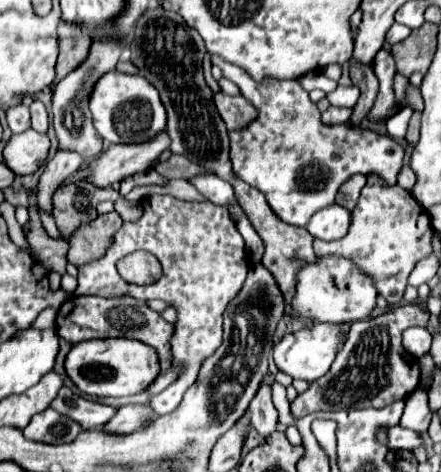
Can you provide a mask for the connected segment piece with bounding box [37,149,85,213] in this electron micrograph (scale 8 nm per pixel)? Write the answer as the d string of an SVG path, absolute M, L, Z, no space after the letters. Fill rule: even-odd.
M59 149L55 153L55 157L47 163L47 167L41 175L41 181L39 181L37 201L39 201L41 209L51 213L51 195L59 187L59 181L63 181L63 177L67 177L67 173L75 173L75 169L79 169L79 165L83 161L85 161L83 155L77 151Z

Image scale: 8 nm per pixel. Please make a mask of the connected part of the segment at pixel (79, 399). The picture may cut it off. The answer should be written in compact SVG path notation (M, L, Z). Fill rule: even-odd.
M63 387L59 391L59 395L53 399L51 407L57 413L67 415L73 421L77 421L85 431L87 429L101 429L117 413L117 407L101 405L93 399L87 399L79 391L75 391L73 387Z

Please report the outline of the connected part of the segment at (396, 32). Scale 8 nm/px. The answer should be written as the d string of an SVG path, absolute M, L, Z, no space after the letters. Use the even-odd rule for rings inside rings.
M395 23L395 25L387 31L387 41L389 41L391 45L395 45L395 43L403 41L405 37L409 37L409 33L411 33L411 29L409 29L407 25L399 25L399 23Z

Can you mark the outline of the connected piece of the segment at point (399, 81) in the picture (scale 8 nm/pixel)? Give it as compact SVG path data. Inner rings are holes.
M395 73L395 77L393 77L393 91L395 91L397 101L399 101L399 103L403 103L405 107L409 107L407 99L405 99L407 87L409 87L409 79L407 79L405 75L401 75L401 73Z

